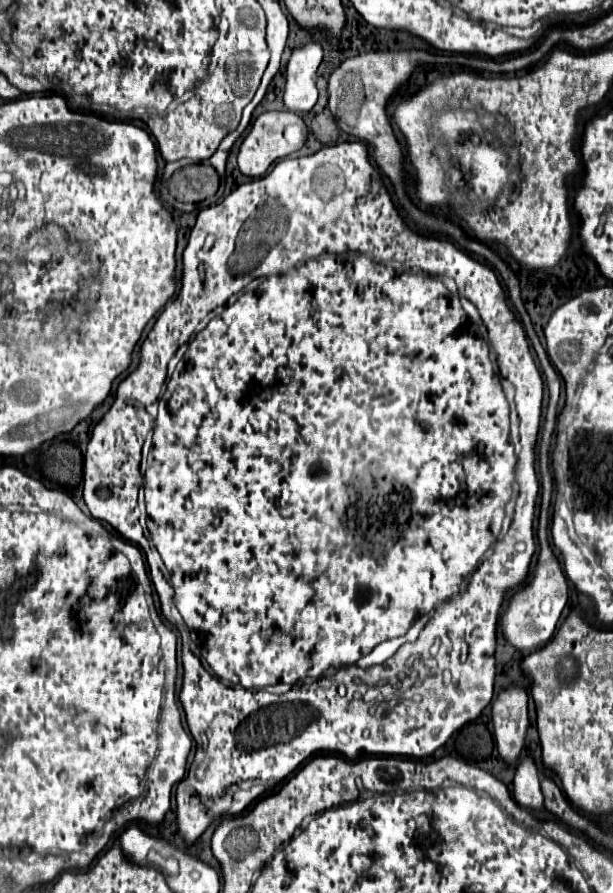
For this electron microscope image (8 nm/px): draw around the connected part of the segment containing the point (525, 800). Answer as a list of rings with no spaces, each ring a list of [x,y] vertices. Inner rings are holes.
[[[530,755],[520,757],[514,777],[514,799],[522,807],[528,809],[540,809],[544,805],[544,797],[540,791],[540,779],[536,763]]]

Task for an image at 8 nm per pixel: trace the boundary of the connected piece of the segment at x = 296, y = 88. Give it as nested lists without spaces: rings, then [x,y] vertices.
[[[308,41],[292,49],[288,67],[286,67],[286,89],[284,89],[284,107],[292,113],[308,113],[318,99],[318,89],[314,75],[322,63],[324,49],[318,41]]]

